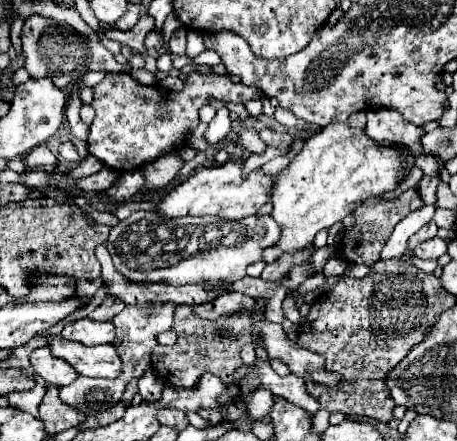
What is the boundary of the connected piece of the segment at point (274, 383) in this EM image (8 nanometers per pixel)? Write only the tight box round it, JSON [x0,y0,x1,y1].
[248,362,320,416]

